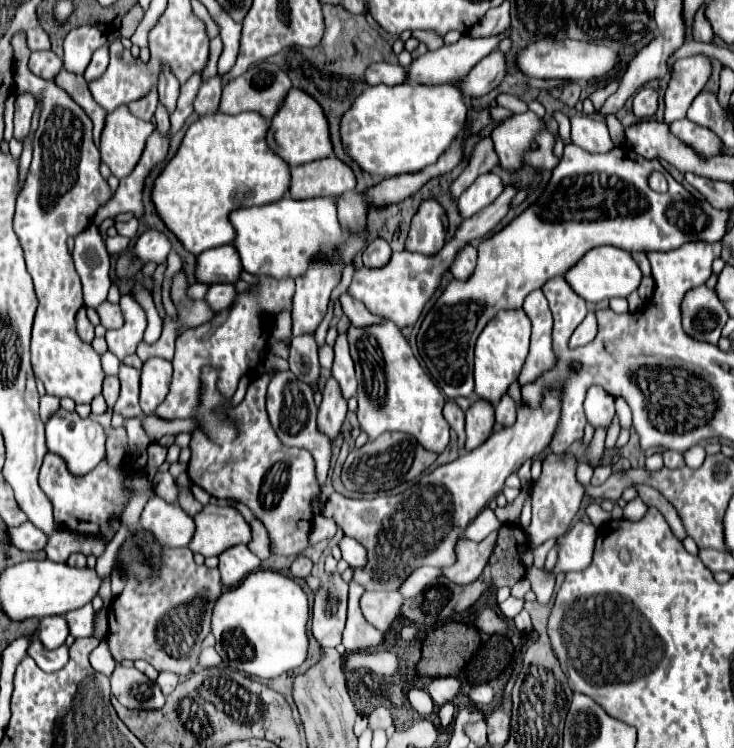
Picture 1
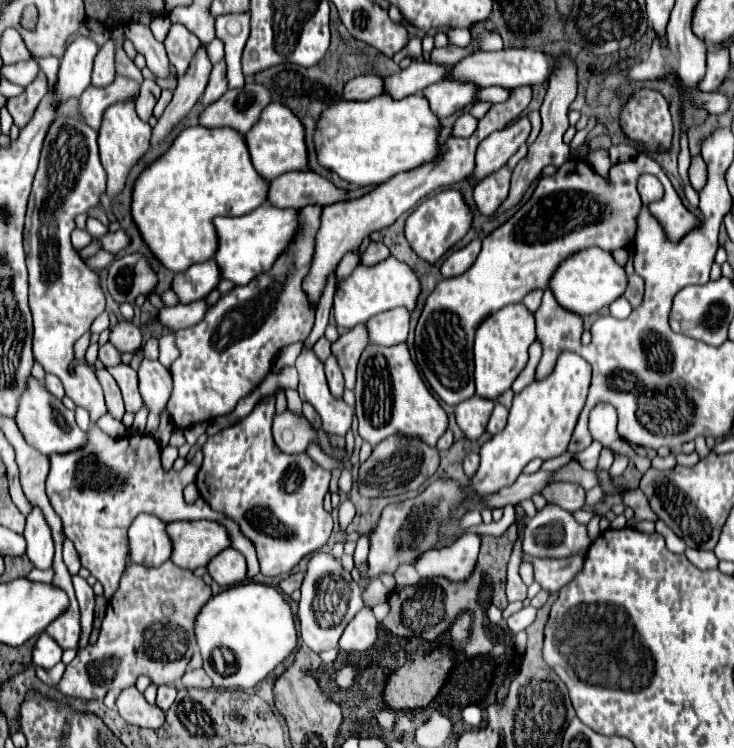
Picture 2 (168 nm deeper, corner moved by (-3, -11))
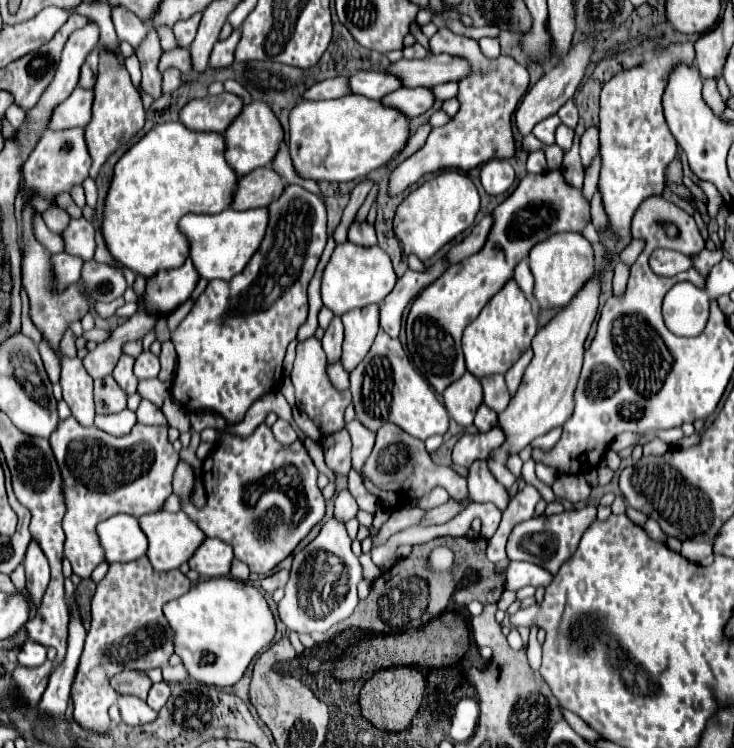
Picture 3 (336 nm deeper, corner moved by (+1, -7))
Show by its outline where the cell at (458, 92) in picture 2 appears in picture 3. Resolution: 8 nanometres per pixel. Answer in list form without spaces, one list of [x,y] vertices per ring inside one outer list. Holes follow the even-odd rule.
[[[398,88],[386,94],[380,102],[388,108],[396,108],[398,112],[404,112],[404,116],[408,118],[416,118],[434,104],[434,96],[428,88]]]

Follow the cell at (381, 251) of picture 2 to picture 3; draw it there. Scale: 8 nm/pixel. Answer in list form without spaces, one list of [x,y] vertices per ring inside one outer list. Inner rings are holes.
[[[354,220],[348,228],[348,240],[354,244],[360,244],[360,246],[376,246],[378,238],[376,238],[372,224],[368,224],[366,220],[364,222]]]

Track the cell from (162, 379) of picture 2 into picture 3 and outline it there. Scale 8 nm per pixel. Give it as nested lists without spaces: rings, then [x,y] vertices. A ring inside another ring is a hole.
[[[150,350],[142,352],[138,358],[136,358],[136,364],[134,364],[134,374],[140,378],[140,380],[146,380],[146,378],[156,378],[160,372],[160,364],[158,364],[158,356],[154,356]]]

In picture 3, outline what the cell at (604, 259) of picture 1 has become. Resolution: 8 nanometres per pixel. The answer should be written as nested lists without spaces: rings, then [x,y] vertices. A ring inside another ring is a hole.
[[[558,232],[548,236],[528,254],[534,276],[534,300],[540,308],[564,308],[594,272],[594,254],[590,242],[576,232]]]

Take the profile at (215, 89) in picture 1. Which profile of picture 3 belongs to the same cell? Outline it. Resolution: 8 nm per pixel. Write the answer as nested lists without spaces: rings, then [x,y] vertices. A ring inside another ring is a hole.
[[[240,28],[234,30],[226,40],[218,40],[212,54],[210,54],[210,66],[220,68],[220,66],[230,66],[234,60],[234,50],[240,40]]]

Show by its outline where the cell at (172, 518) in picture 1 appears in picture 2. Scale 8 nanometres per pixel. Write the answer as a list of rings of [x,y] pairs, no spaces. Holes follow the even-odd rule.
[[[140,514],[130,530],[128,530],[128,546],[130,546],[130,558],[132,562],[136,564],[144,564],[144,566],[160,566],[164,564],[166,560],[170,560],[172,556],[172,542],[170,542],[170,536],[166,532],[166,522],[160,520],[158,516],[152,516],[152,514]]]

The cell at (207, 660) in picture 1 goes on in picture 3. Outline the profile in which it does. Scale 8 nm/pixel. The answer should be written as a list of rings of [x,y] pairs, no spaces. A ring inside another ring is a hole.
[[[164,666],[162,668],[162,676],[164,676],[164,682],[168,682],[168,684],[184,682],[188,678],[184,666]]]

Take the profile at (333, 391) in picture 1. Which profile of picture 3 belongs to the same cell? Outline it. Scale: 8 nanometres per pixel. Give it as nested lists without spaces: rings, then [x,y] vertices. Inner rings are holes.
[[[334,316],[330,326],[326,328],[324,338],[322,338],[322,348],[330,362],[340,360],[340,356],[342,356],[342,336],[344,336],[342,320],[340,320],[340,316]]]

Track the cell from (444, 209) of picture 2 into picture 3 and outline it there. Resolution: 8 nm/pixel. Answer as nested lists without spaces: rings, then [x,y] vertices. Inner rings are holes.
[[[442,172],[416,190],[412,190],[398,206],[394,216],[394,232],[404,242],[404,252],[416,254],[422,262],[432,258],[444,244],[474,224],[480,210],[480,196],[474,182],[464,172]]]

